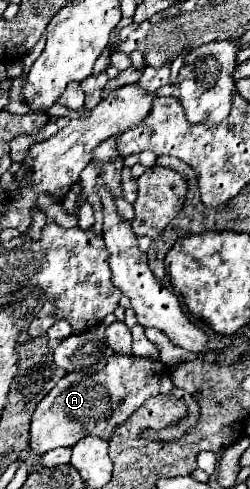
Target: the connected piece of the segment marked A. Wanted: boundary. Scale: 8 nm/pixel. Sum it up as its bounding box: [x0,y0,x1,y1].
[30,354,198,454]

